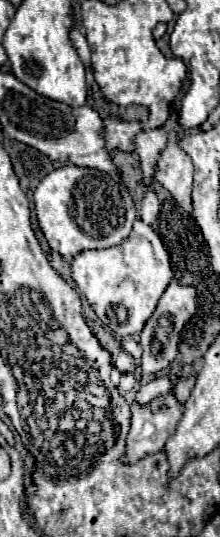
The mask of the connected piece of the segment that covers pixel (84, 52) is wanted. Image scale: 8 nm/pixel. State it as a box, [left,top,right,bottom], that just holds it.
[72,28,92,70]

